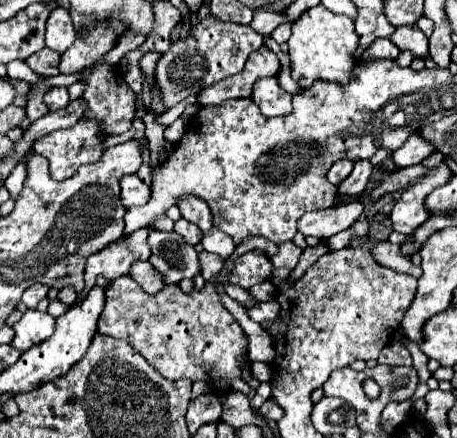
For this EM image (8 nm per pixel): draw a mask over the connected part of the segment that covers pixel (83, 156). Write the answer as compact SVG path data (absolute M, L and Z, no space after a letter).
M80 119L74 127L54 131L36 141L34 151L50 161L50 175L56 181L72 177L80 165L96 163L102 155L102 141L96 119Z

